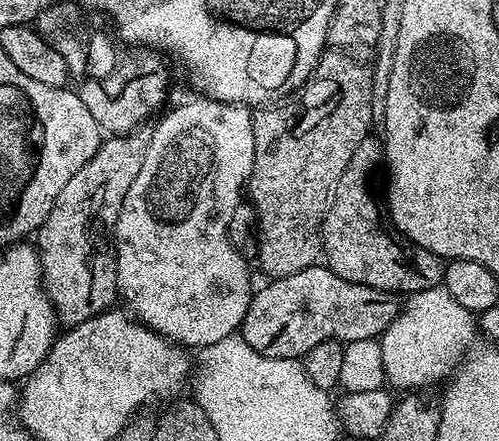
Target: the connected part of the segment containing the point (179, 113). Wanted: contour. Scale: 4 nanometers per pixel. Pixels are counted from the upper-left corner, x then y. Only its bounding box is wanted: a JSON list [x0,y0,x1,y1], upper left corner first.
[113,96,257,348]

